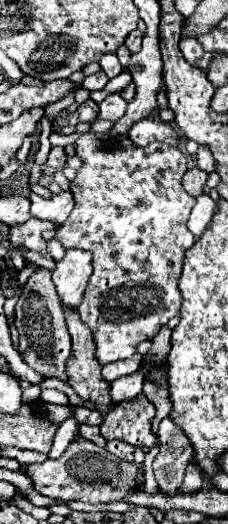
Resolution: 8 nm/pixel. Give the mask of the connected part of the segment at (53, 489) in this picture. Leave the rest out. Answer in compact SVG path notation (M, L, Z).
M80 432L72 438L66 452L58 460L46 460L42 464L30 464L28 476L34 480L34 488L50 498L60 498L64 502L68 500L82 500L90 504L108 504L118 502L132 488L138 488L136 476L140 472L140 466L136 462L126 462L114 454L110 454L106 448L96 446L92 440L84 438Z

